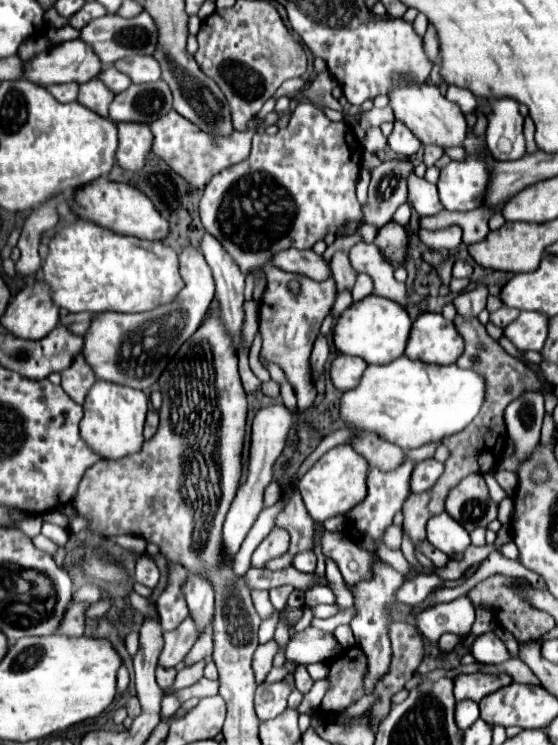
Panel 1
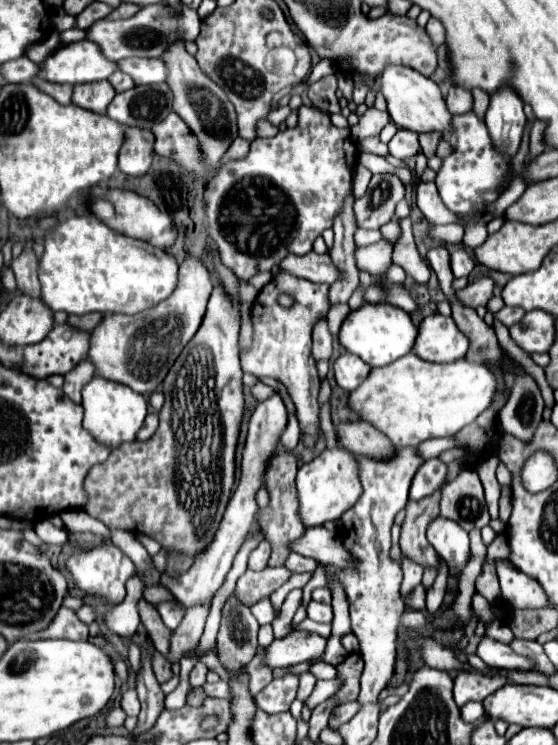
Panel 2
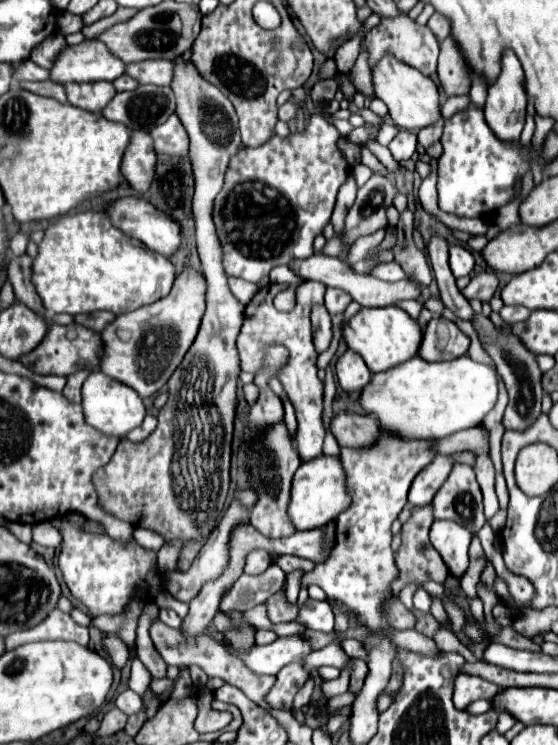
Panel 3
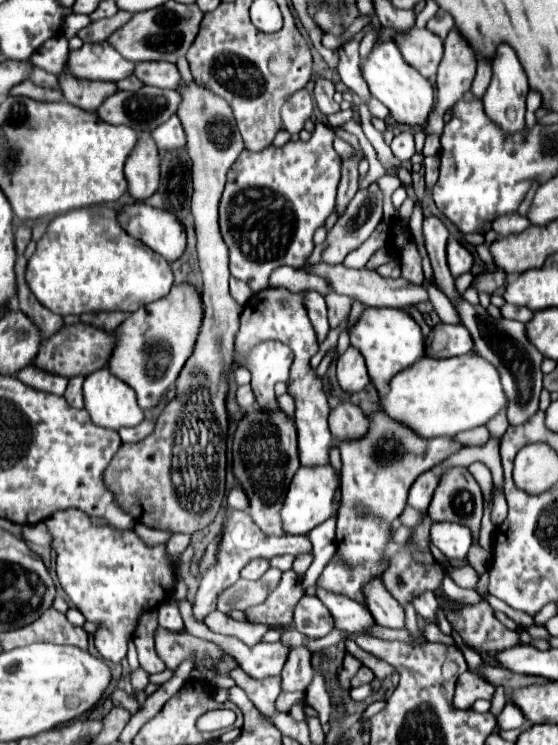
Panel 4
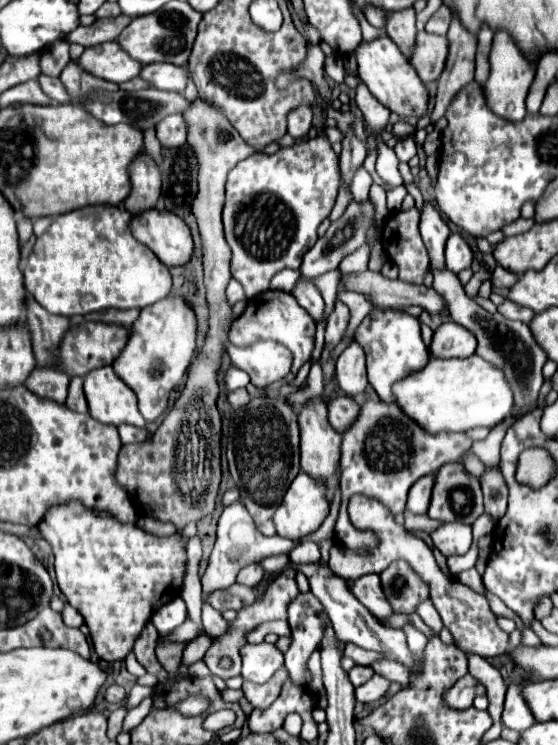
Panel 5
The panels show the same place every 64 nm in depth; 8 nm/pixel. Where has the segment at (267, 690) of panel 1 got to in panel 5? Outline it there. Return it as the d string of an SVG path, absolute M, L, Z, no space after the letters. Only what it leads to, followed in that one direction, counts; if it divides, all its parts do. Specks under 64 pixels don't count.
M310 592L296 596L296 600L292 600L292 604L288 606L292 644L284 654L286 658L284 664L294 684L304 684L302 678L304 678L304 668L308 664L308 658L318 648L324 636L324 624L320 612L322 612L322 604Z

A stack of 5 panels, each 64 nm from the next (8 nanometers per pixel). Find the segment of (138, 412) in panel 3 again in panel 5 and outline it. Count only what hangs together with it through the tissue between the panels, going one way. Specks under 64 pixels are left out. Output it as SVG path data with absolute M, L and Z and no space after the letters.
M112 366L96 368L84 376L84 394L90 416L104 424L134 424L144 428L146 422L136 408L136 394L116 376Z

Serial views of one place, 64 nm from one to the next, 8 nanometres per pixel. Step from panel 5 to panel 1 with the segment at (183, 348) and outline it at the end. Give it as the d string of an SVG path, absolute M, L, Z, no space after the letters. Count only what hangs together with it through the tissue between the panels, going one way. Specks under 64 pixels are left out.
M186 248L180 254L180 276L184 280L184 288L172 302L142 314L102 312L92 320L92 326L84 336L82 356L100 380L136 390L148 390L158 382L160 372L168 366L168 360L198 330L214 298L212 272L200 250Z

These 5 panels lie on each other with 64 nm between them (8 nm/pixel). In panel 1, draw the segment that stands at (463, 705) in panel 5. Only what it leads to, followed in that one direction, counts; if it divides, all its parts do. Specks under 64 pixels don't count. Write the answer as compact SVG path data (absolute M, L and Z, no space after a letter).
M474 672L474 674L460 674L454 678L454 696L458 702L462 700L474 700L474 702L480 702L484 696L496 692L498 688L510 684L512 678L506 676L506 674L480 674L480 672Z

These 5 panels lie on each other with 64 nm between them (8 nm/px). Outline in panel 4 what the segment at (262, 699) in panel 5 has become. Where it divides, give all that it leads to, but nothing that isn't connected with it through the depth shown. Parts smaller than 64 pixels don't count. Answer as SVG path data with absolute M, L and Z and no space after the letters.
M240 668L230 672L230 676L236 680L236 684L246 692L246 696L262 714L274 714L274 700L280 694L280 676L266 680L252 680Z

